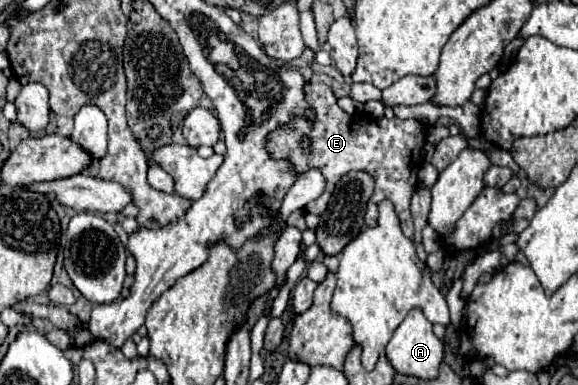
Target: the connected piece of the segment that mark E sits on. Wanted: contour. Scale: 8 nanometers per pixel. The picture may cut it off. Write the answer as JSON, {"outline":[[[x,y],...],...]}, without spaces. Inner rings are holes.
{"outline":[[[306,83],[304,85],[304,99],[308,107],[314,111],[314,121],[306,117],[298,117],[298,149],[282,149],[284,159],[294,167],[296,173],[308,171],[318,167],[326,177],[326,189],[320,199],[310,201],[306,205],[308,213],[322,215],[326,211],[328,199],[334,191],[334,185],[342,175],[348,171],[368,171],[376,179],[374,195],[370,197],[366,209],[366,225],[374,227],[378,223],[378,203],[388,199],[394,203],[396,213],[400,219],[406,219],[406,225],[400,225],[404,235],[412,239],[412,217],[410,217],[410,197],[418,187],[416,171],[422,165],[422,145],[426,139],[426,129],[416,119],[370,119],[366,115],[348,115],[337,104],[337,98],[331,88],[324,83]],[[310,135],[310,151],[304,153],[300,147],[300,137]]]}

